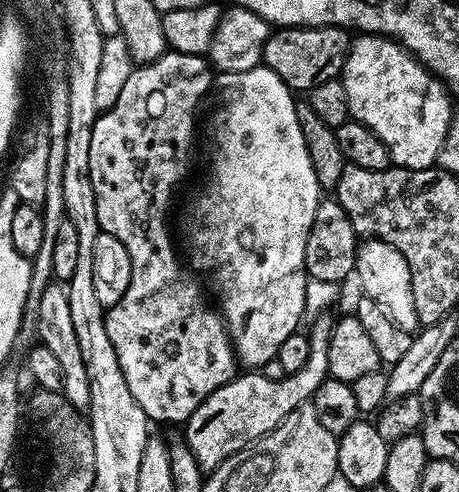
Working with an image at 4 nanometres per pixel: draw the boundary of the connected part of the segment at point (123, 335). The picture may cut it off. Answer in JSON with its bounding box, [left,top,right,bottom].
[88,49,238,424]

